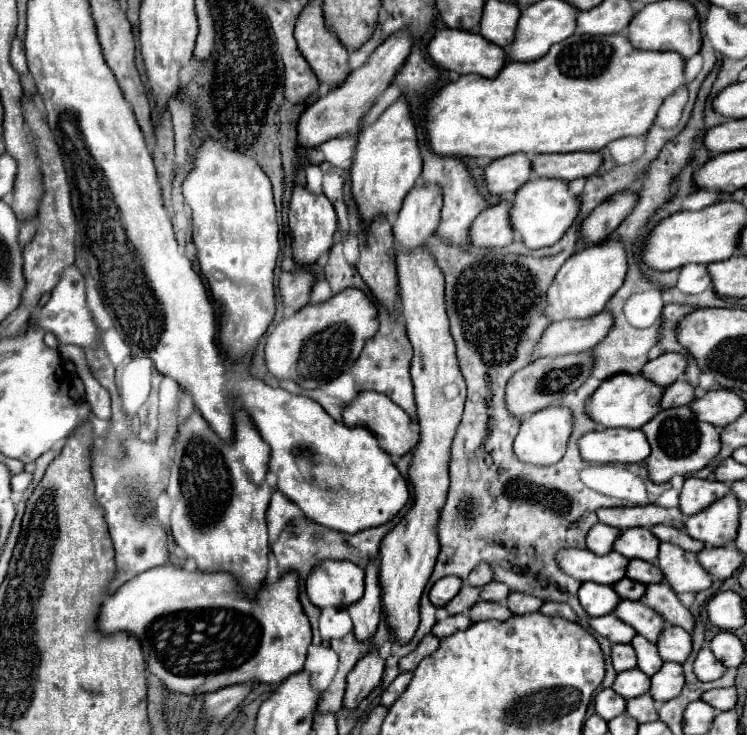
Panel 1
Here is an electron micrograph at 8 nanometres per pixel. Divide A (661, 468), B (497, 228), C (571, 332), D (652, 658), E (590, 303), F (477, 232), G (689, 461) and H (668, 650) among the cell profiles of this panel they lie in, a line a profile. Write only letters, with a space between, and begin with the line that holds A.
A G
B F
C
D
E
H

